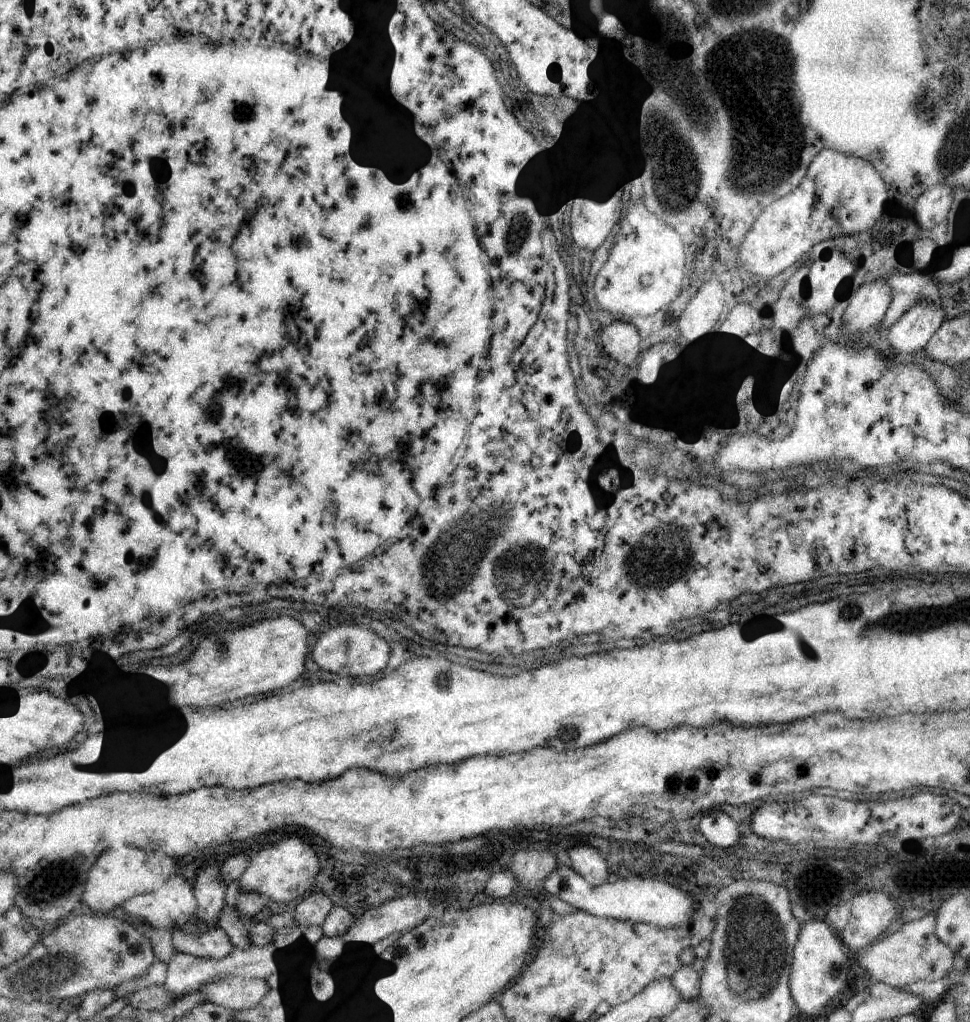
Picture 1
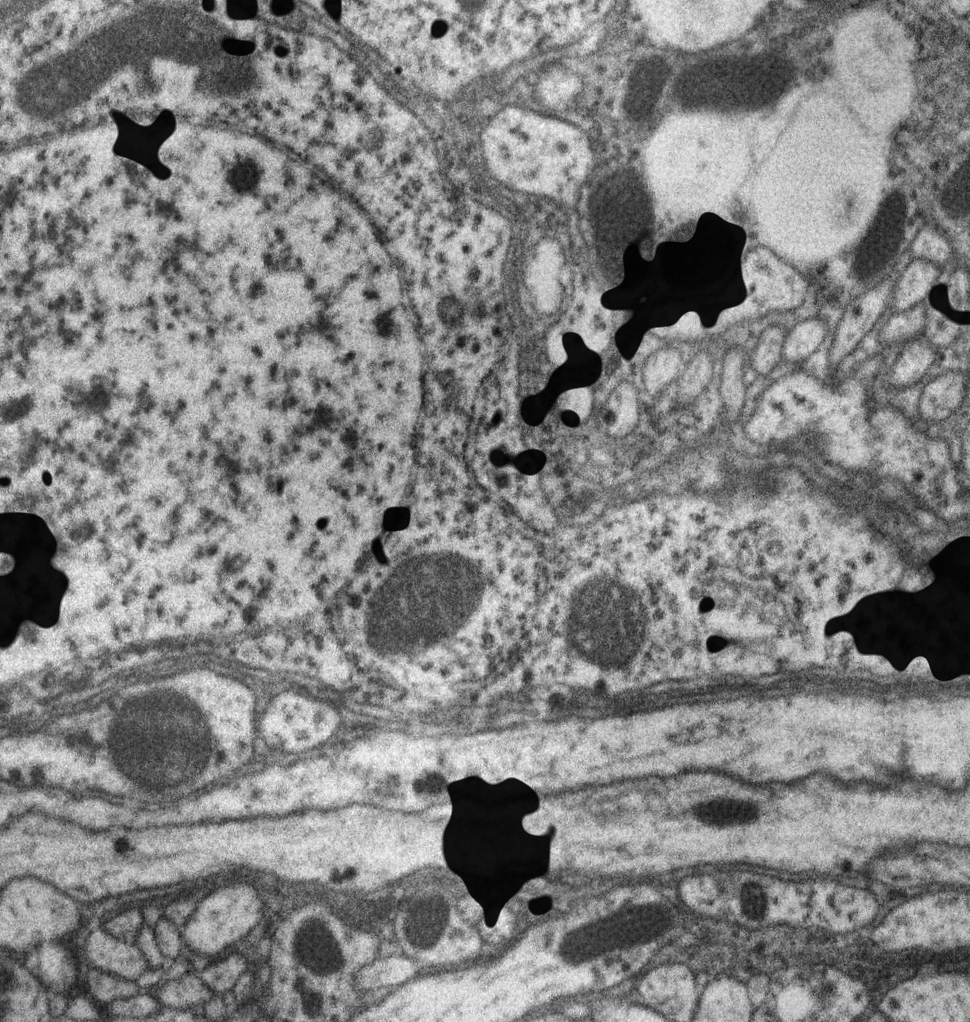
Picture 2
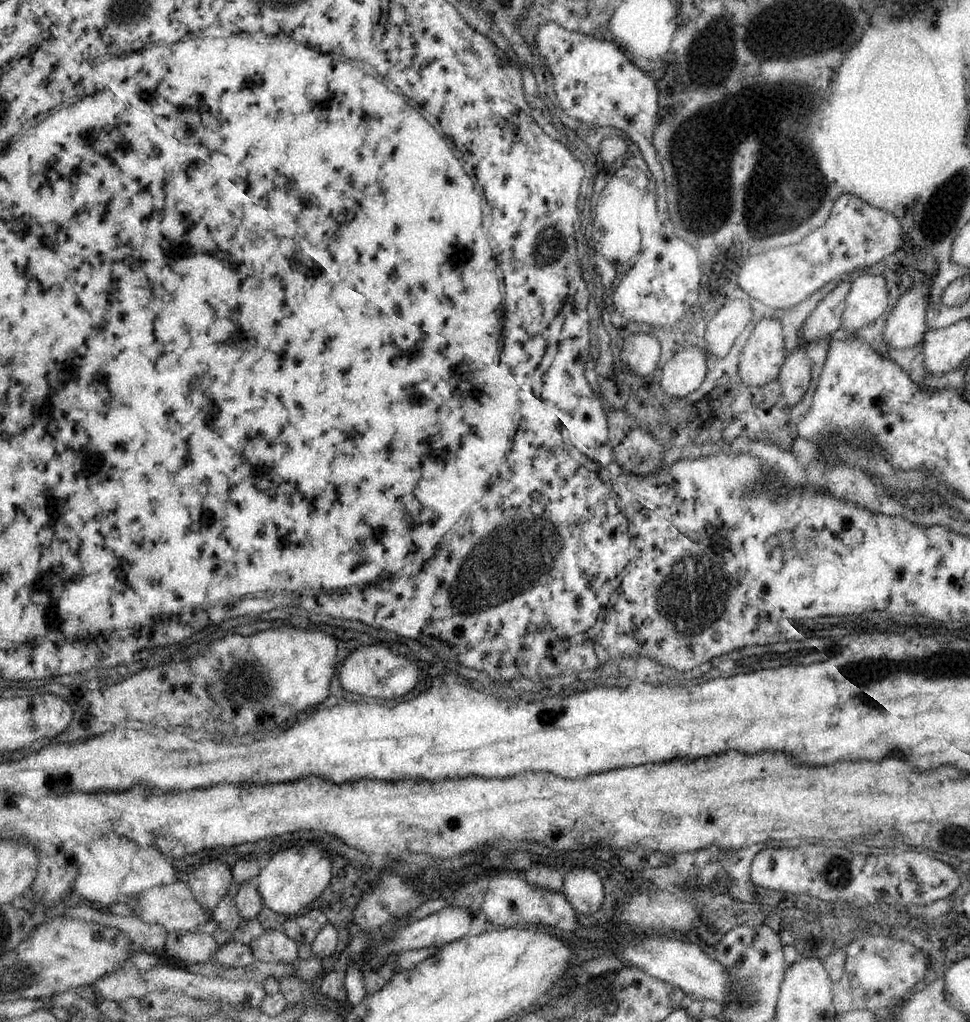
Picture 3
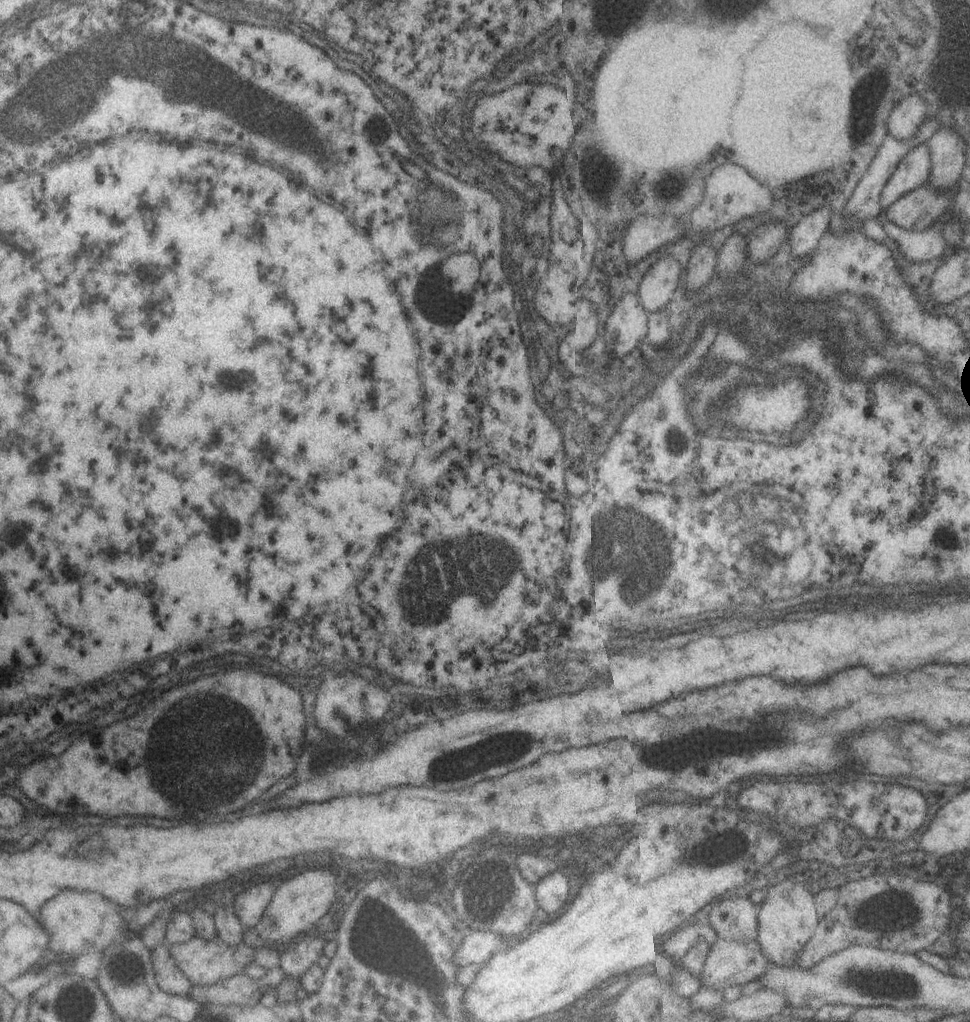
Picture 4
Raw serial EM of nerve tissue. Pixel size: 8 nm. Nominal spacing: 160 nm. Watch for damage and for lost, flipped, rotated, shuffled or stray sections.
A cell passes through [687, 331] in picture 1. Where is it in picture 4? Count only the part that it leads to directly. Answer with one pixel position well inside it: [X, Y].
[659, 284]

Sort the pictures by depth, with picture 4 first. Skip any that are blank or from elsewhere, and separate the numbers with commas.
4, 2, 3, 1

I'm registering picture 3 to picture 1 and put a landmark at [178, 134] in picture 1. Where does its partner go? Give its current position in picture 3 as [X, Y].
[209, 125]

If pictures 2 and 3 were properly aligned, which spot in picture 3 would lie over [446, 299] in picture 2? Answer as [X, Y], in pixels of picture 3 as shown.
[522, 234]

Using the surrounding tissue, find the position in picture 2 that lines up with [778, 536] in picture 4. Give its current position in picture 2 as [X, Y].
[757, 616]

